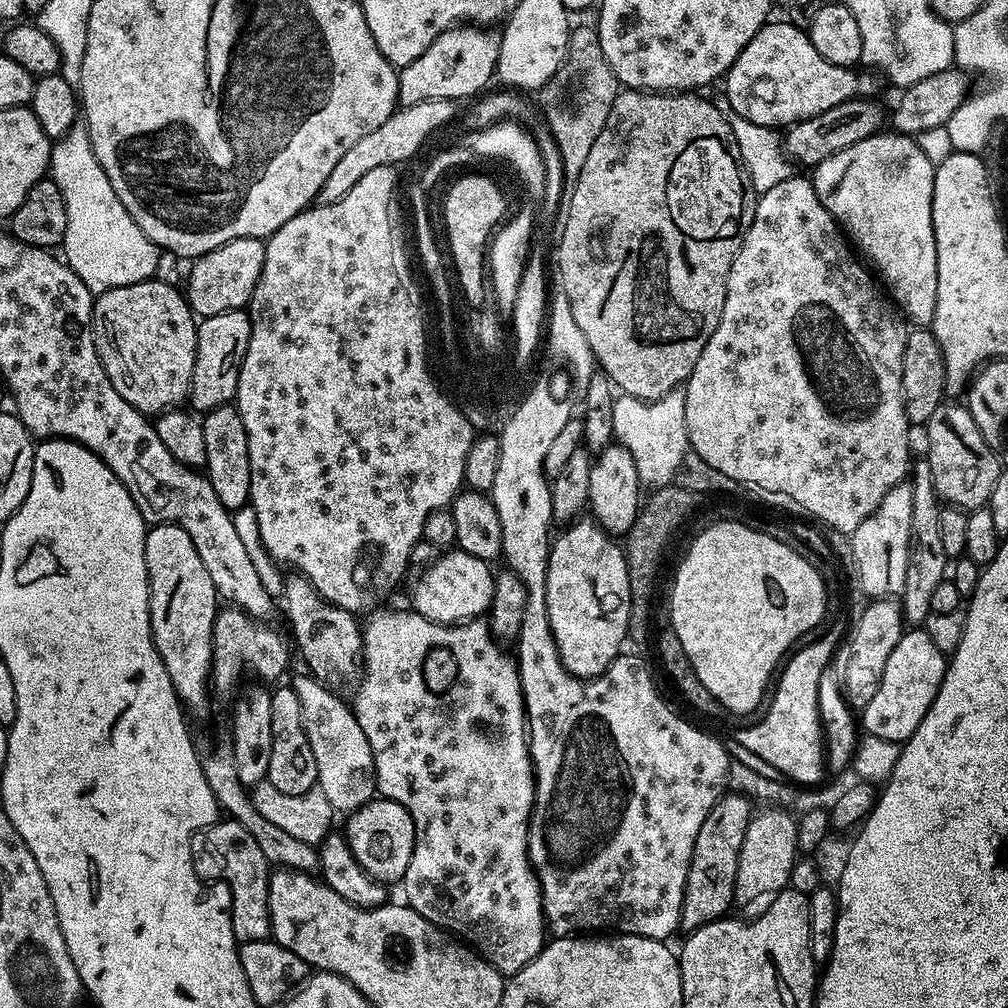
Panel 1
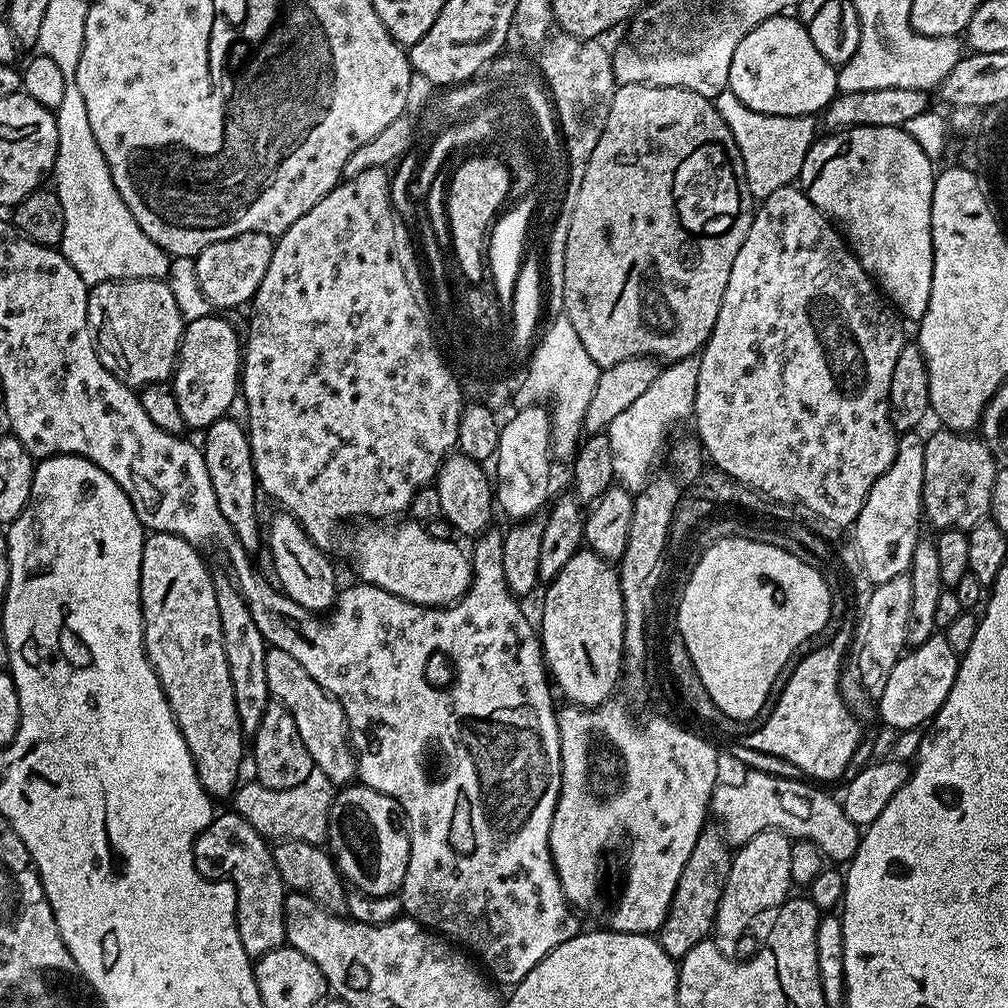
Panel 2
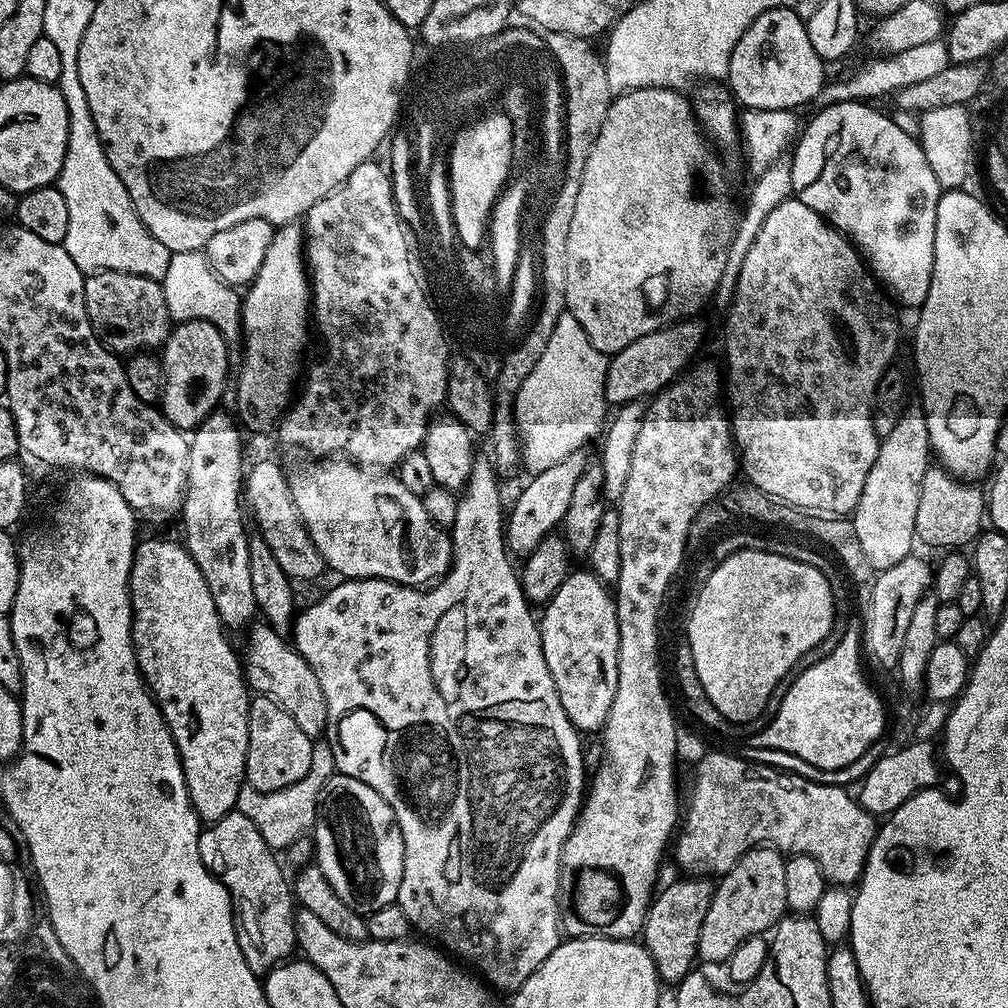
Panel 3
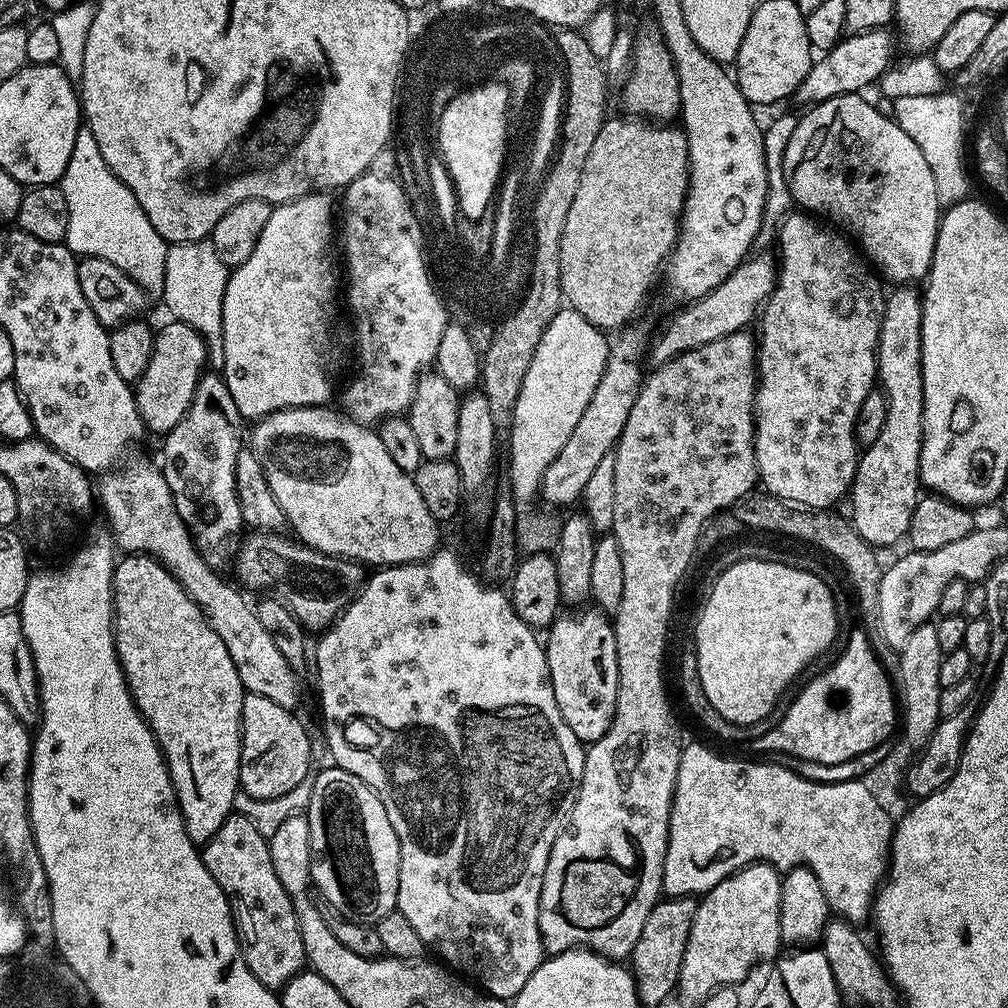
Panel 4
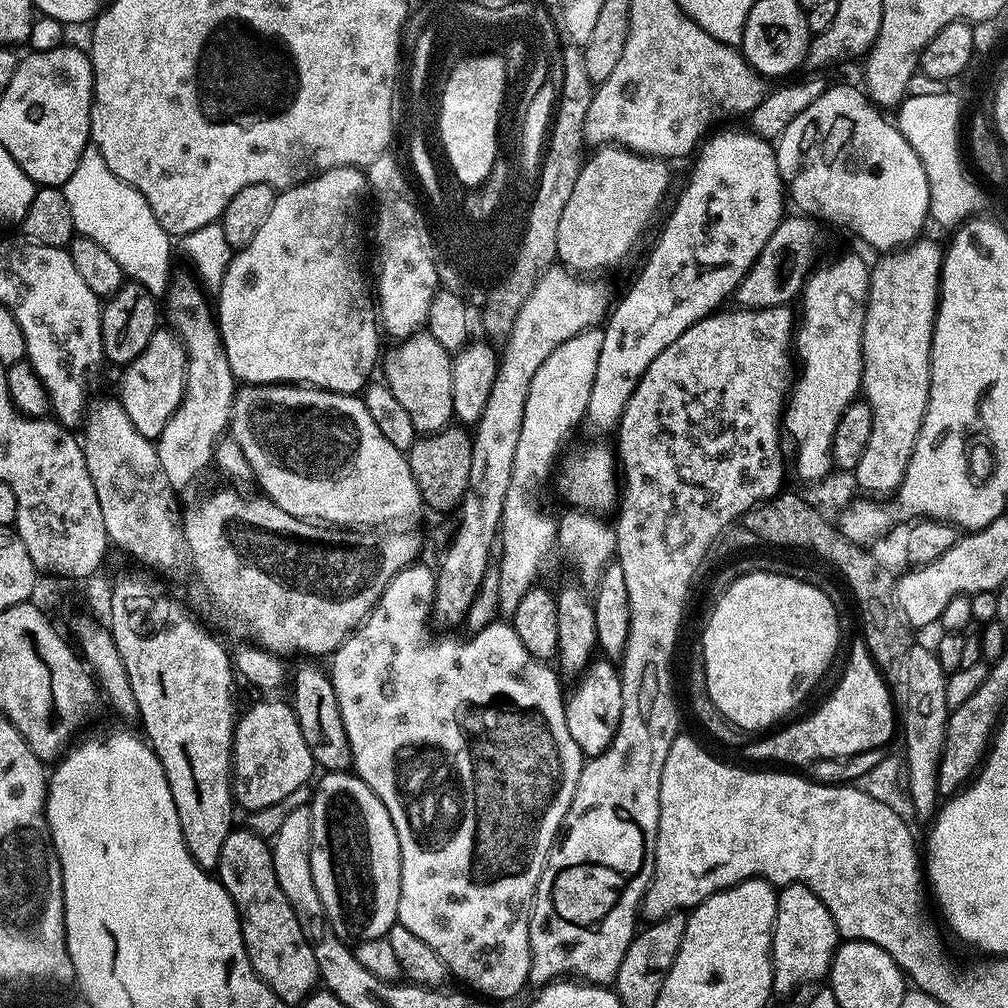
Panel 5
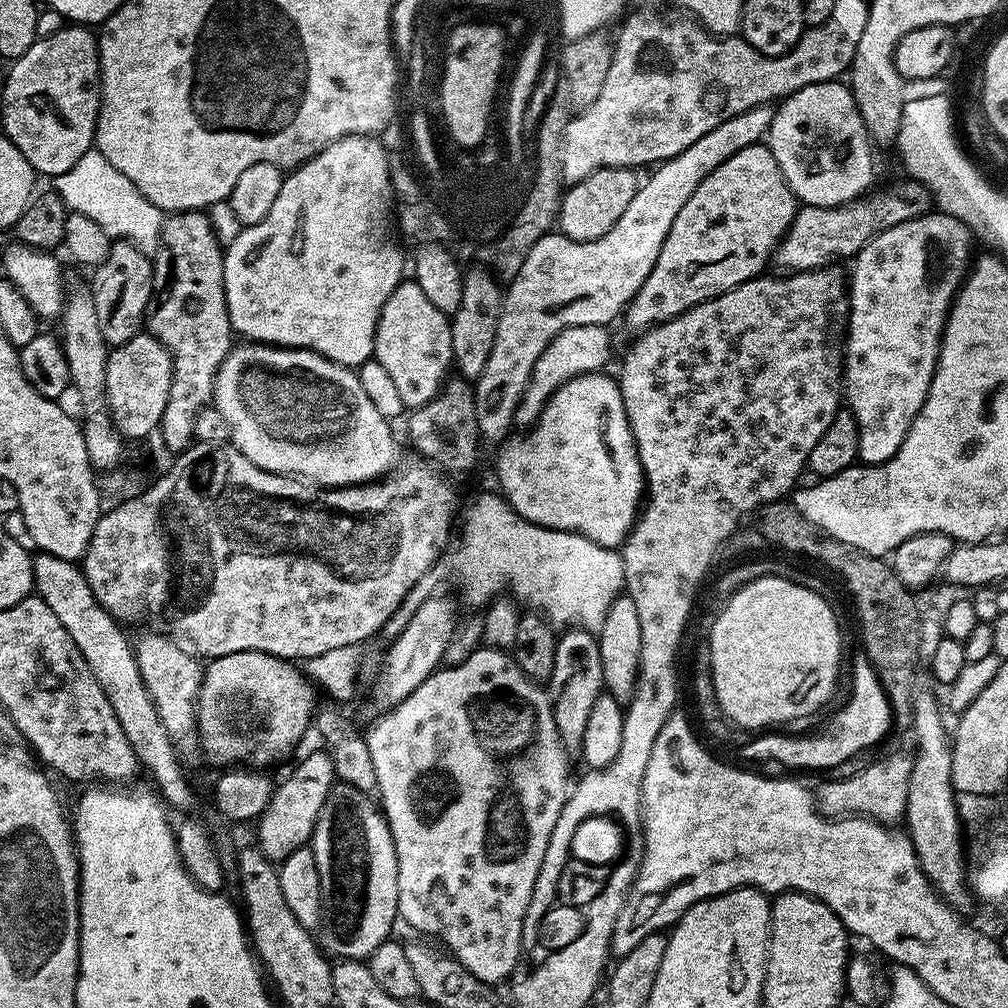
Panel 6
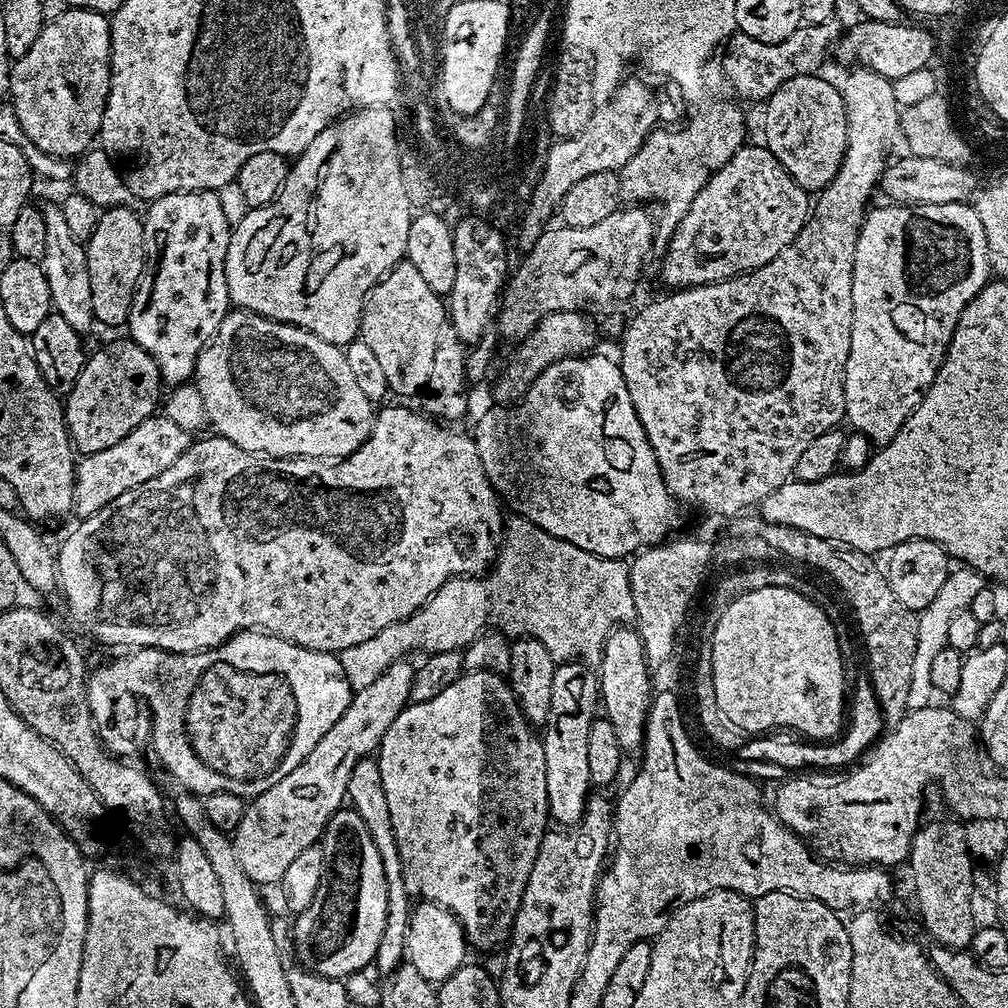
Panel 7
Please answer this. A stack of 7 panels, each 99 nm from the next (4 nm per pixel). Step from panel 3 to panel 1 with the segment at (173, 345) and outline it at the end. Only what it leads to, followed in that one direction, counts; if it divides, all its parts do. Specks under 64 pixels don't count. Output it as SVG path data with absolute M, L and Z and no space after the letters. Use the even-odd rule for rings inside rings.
M247 311L223 312L205 316L196 329L196 357L190 389L190 404L197 413L207 414L212 408L229 403L236 395L238 374L246 358L252 323Z

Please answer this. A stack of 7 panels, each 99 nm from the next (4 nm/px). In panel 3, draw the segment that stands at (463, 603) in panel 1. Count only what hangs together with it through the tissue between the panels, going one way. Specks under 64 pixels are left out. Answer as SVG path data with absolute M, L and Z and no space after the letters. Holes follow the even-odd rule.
M320 458L312 465L304 464L296 473L291 473L290 485L294 496L294 506L298 506L298 514L302 514L302 522L318 550L318 554L329 569L337 572L337 577L350 580L389 580L395 584L410 584L413 586L428 586L448 573L452 566L452 538L445 529L435 524L427 514L421 497L410 494L406 486L402 486L399 475L389 474L387 471L369 470L359 464L353 464L347 458Z

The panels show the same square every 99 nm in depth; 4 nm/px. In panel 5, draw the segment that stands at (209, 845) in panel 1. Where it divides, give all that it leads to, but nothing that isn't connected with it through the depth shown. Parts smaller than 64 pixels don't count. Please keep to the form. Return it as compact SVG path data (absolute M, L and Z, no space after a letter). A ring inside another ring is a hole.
M233 827L226 842L222 842L222 854L218 858L214 872L221 886L230 894L236 912L240 916L244 949L250 958L252 969L259 974L265 986L285 1006L303 1005L304 1001L317 991L318 985L321 983L320 971L318 970L318 962L314 958L314 950L306 942L306 938L302 934L302 926L298 926L298 918L294 918L294 910L290 906L290 902L286 902L286 894L282 894L282 886L278 886L269 841L252 832L248 827Z

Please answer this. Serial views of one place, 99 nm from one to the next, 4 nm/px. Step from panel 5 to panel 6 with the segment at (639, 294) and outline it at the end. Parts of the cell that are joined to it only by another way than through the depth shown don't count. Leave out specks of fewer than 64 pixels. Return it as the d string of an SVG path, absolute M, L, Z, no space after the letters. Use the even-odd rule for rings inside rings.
M758 143L746 150L738 150L734 158L726 158L722 166L715 168L702 182L702 186L690 194L686 206L678 210L678 218L674 218L674 226L670 226L666 242L662 242L658 262L654 262L654 270L650 270L646 282L642 282L638 294L628 304L622 316L623 323L628 323L633 333L643 334L657 324L665 324L667 320L673 320L694 306L745 284L747 280L755 280L767 269L764 267L770 264L777 246L788 235L797 207L796 195L790 190L768 147Z

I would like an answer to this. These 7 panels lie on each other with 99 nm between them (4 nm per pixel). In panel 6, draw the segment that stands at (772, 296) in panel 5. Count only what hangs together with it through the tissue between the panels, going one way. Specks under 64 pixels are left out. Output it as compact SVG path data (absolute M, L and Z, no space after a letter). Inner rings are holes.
M905 178L901 184L880 192L877 196L865 195L840 208L823 208L809 204L797 207L796 216L774 253L777 269L794 272L812 272L836 262L839 256L855 258L880 232L890 226L923 216L930 208L930 193L918 180Z

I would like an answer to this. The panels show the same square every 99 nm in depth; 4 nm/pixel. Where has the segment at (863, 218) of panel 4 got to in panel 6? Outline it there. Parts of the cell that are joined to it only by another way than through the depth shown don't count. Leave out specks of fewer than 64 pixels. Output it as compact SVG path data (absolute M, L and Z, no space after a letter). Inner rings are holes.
M844 82L811 84L792 96L785 96L772 113L766 147L774 154L801 205L840 208L861 199L876 180L877 149L868 135L852 89Z

